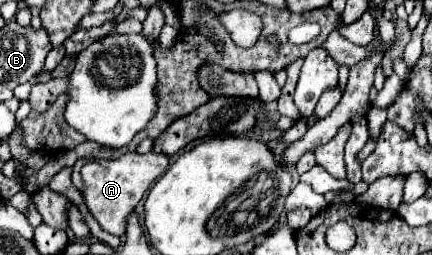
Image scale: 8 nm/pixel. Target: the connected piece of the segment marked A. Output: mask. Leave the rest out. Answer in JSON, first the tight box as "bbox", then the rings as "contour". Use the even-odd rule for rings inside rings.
{"bbox":[81,152,169,236],"contour":[[[129,152],[123,154],[117,160],[93,160],[85,162],[81,168],[81,180],[83,180],[83,198],[89,214],[99,222],[99,226],[115,236],[125,234],[125,218],[135,210],[139,200],[145,196],[145,192],[151,188],[151,184],[163,176],[163,172],[169,166],[169,158],[165,154],[137,154]]]}

